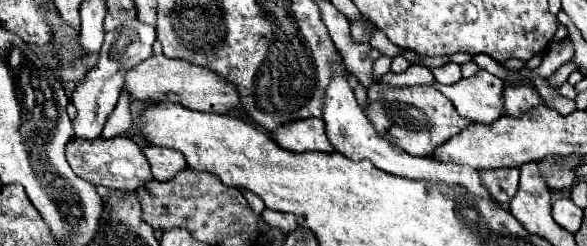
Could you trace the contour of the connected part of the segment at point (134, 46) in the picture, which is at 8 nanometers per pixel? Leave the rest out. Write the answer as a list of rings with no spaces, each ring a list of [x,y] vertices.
[[[131,18],[131,20],[127,20],[127,24],[119,26],[115,32],[105,34],[105,42],[103,42],[103,48],[99,52],[97,66],[93,66],[87,72],[87,76],[83,78],[83,82],[77,84],[77,88],[71,96],[71,100],[77,108],[77,118],[73,120],[75,138],[95,140],[101,136],[101,130],[103,130],[109,114],[115,110],[115,104],[119,100],[121,86],[123,86],[123,74],[127,72],[127,68],[131,70],[141,60],[147,60],[149,56],[153,56],[151,46],[155,40],[157,40],[155,28],[143,24],[137,18]]]

